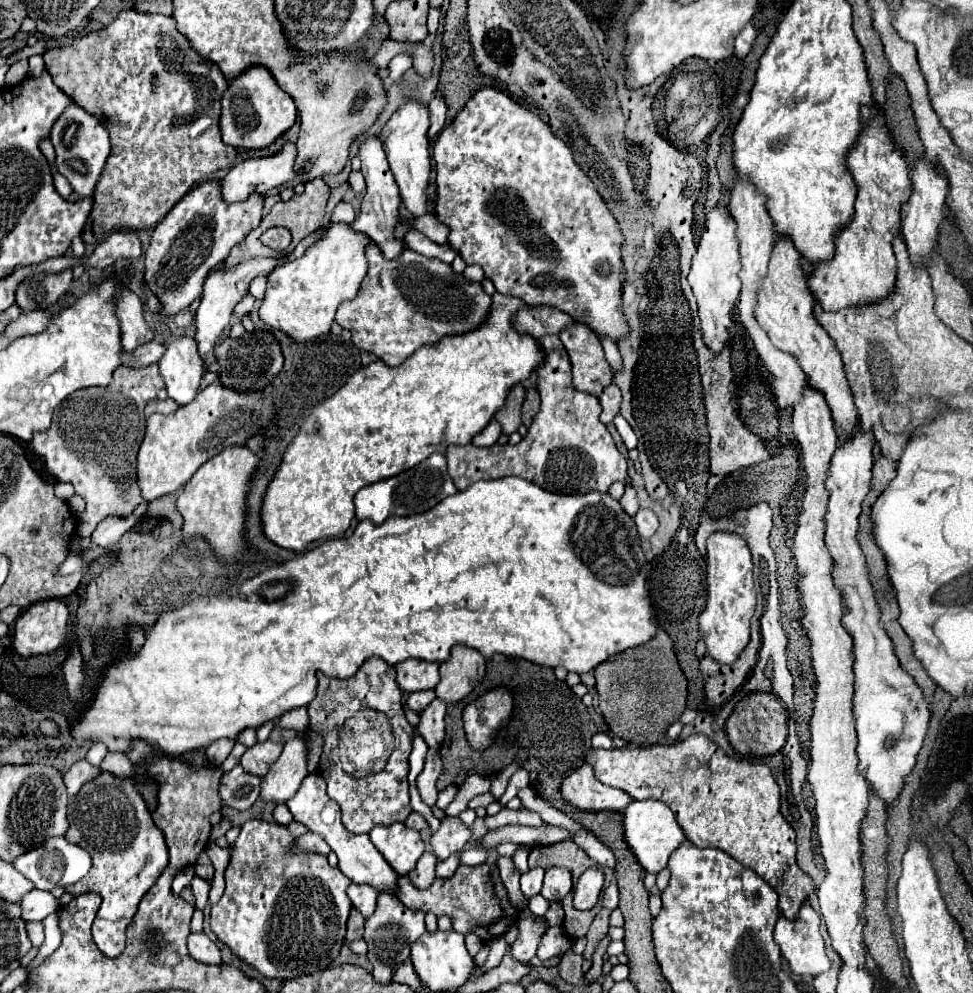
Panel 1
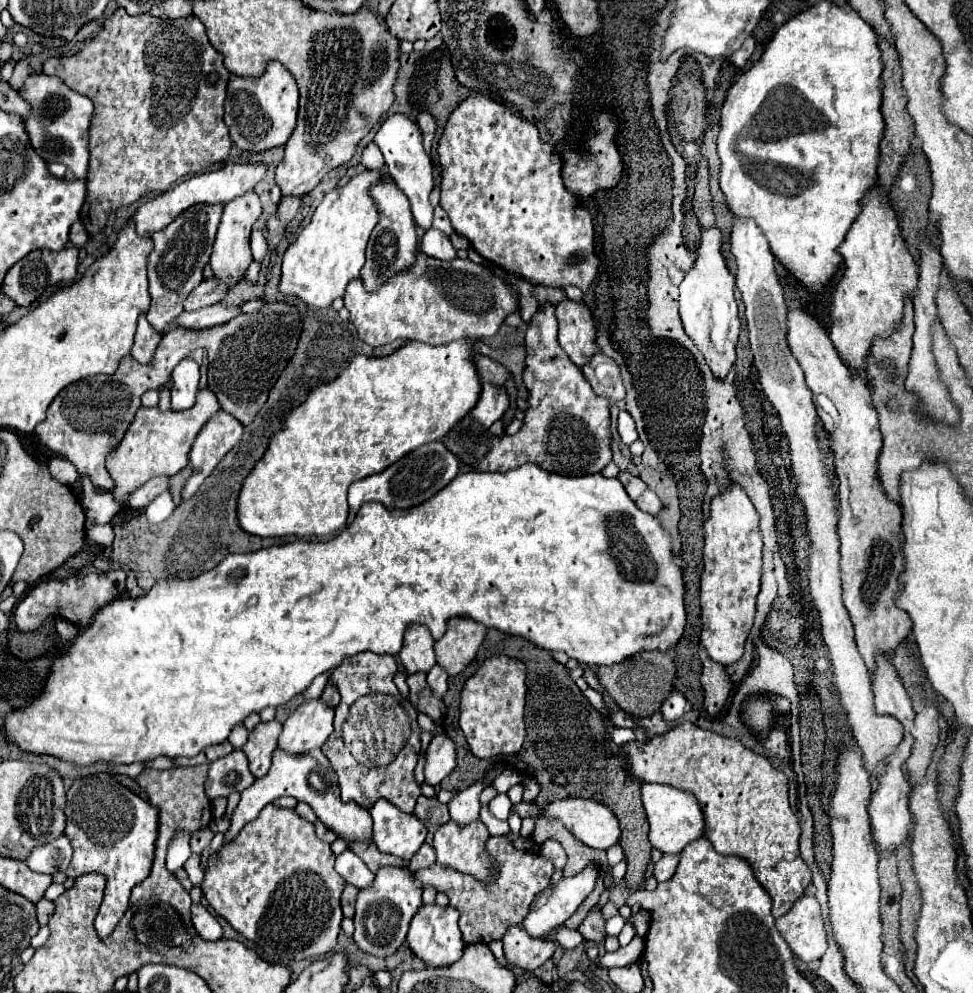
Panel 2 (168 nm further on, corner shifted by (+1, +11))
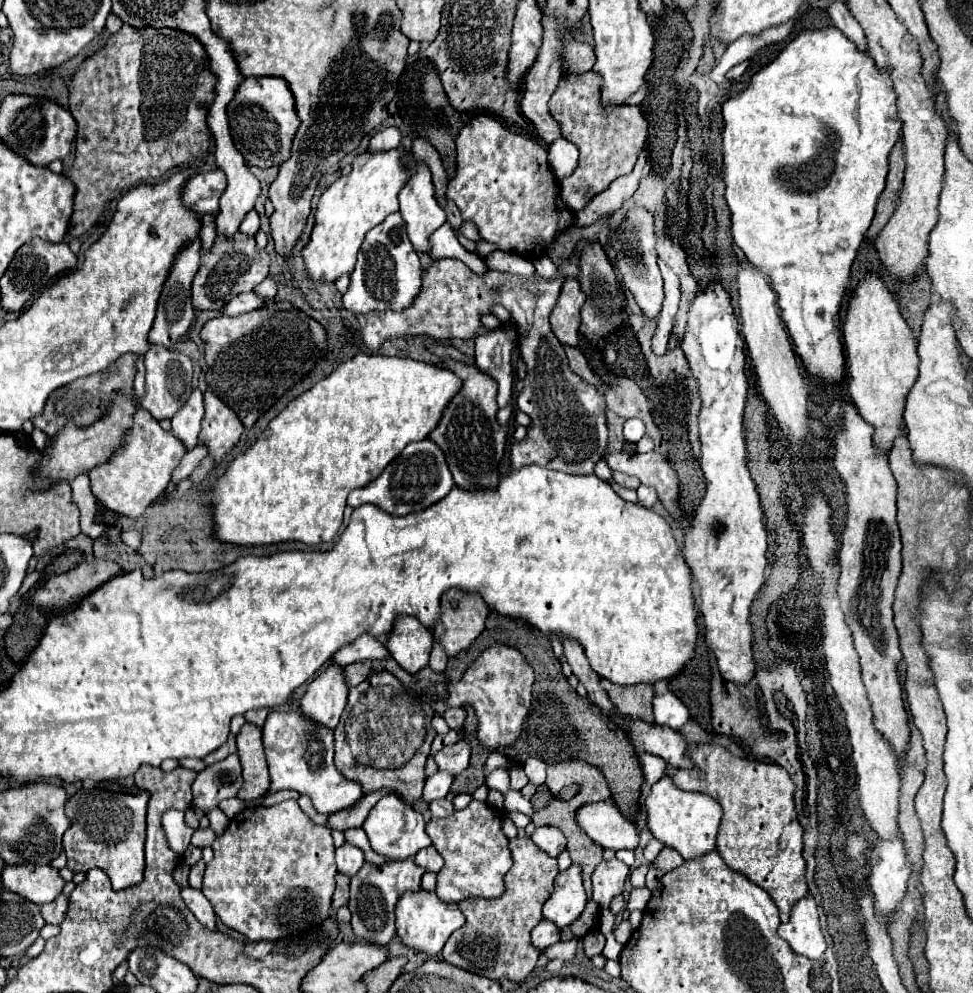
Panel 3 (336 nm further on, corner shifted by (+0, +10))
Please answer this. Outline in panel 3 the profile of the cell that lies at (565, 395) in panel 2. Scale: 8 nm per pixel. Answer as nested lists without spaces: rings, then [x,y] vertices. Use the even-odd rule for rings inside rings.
[[[443,259],[443,261],[433,261],[423,271],[421,293],[415,297],[413,305],[409,305],[407,309],[403,309],[403,311],[373,311],[373,313],[365,313],[365,315],[357,313],[355,317],[357,317],[359,327],[361,327],[363,345],[371,351],[377,351],[385,339],[421,337],[421,339],[431,339],[435,343],[443,343],[445,339],[475,339],[483,327],[481,317],[487,315],[493,305],[503,305],[521,329],[521,349],[525,351],[527,377],[525,377],[525,387],[523,387],[521,395],[517,397],[517,407],[531,417],[527,437],[511,447],[511,467],[521,469],[525,465],[537,463],[539,467],[555,469],[555,471],[563,471],[563,473],[571,473],[571,475],[591,475],[597,461],[607,451],[605,399],[597,387],[587,385],[577,373],[573,373],[569,369],[565,349],[551,331],[549,315],[557,303],[559,289],[563,285],[563,281],[565,281],[563,273],[559,273],[551,281],[543,279],[539,275],[523,279],[523,277],[515,277],[509,273],[497,273],[497,271],[487,271],[481,277],[457,259]]]

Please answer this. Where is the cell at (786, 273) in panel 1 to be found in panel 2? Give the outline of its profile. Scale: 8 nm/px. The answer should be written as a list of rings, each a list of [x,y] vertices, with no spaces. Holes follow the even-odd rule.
[[[802,308],[788,312],[788,344],[800,362],[806,384],[812,390],[818,418],[830,434],[830,450],[838,476],[838,536],[842,554],[844,606],[850,612],[856,644],[868,666],[870,676],[876,672],[876,656],[892,658],[894,650],[910,634],[910,618],[898,608],[896,598],[902,590],[900,574],[904,572],[902,556],[902,510],[894,504],[878,480],[878,456],[882,450],[882,434],[878,412],[874,410],[870,388],[864,378],[852,376],[842,356],[834,348],[826,330]]]

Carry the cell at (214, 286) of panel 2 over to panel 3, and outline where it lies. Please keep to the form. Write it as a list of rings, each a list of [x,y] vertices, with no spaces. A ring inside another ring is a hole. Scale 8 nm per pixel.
[[[235,233],[233,239],[217,237],[213,251],[201,251],[201,267],[193,279],[193,307],[197,311],[211,309],[219,311],[227,301],[237,297],[243,291],[253,291],[269,273],[269,257],[265,251],[255,247],[255,239]]]

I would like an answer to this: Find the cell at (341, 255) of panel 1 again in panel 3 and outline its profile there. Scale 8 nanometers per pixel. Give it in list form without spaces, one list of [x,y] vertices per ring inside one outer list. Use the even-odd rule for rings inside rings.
[[[403,147],[383,153],[363,153],[353,161],[349,175],[325,189],[317,205],[311,239],[301,251],[307,275],[313,283],[335,283],[341,275],[351,275],[365,235],[383,223],[387,215],[399,211],[397,195],[409,177],[401,165],[403,157]]]

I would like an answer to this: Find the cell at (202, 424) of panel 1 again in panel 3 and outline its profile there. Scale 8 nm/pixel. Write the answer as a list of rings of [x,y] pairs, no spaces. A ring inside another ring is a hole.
[[[139,407],[133,415],[133,427],[123,437],[121,447],[117,447],[109,461],[89,471],[93,495],[115,513],[139,517],[159,495],[163,495],[171,479],[171,471],[183,455],[185,447],[181,441],[177,441],[177,437],[173,437],[173,431],[163,431],[159,421],[153,421],[153,417],[149,417],[149,413]]]

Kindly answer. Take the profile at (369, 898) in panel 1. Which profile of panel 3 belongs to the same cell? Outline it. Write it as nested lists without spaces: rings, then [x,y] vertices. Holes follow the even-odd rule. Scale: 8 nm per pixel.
[[[345,843],[343,847],[337,847],[337,869],[339,869],[339,873],[353,877],[361,869],[363,863],[365,863],[365,859],[363,859],[363,851],[359,847],[353,847],[349,843]]]

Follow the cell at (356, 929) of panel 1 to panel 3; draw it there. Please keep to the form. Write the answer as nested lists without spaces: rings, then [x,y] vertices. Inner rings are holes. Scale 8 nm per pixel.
[[[337,873],[337,889],[333,895],[333,909],[347,905],[347,901],[349,901],[349,877]]]

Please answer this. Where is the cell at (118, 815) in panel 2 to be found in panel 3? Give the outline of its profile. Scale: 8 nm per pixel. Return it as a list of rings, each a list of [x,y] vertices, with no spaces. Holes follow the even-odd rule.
[[[79,789],[69,801],[67,801],[67,817],[71,819],[71,827],[63,835],[63,849],[67,853],[67,867],[73,873],[85,873],[91,867],[103,869],[115,891],[127,889],[129,885],[137,885],[143,881],[145,871],[145,817],[147,817],[147,803],[149,793],[141,791],[137,795],[123,795],[103,789]]]

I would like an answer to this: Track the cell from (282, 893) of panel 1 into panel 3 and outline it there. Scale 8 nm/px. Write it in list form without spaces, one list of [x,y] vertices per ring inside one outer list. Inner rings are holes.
[[[297,801],[243,809],[231,819],[227,831],[217,837],[211,847],[215,857],[207,863],[201,891],[213,905],[217,917],[249,941],[277,941],[293,933],[309,931],[313,925],[321,925],[325,917],[329,917],[337,875],[333,837],[325,825],[315,825],[301,811]]]

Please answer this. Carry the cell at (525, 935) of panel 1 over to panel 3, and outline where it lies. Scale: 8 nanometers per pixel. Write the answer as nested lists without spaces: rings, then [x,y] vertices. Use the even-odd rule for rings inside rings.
[[[571,865],[555,877],[555,889],[543,905],[543,917],[563,929],[581,915],[585,903],[587,895],[581,883],[581,867]]]

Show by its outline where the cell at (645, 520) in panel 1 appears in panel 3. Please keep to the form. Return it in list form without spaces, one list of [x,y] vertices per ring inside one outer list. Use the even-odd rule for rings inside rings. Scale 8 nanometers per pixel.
[[[641,485],[641,487],[637,489],[637,495],[639,495],[639,503],[641,503],[643,507],[653,507],[653,505],[657,503],[657,491],[655,491],[653,487]]]

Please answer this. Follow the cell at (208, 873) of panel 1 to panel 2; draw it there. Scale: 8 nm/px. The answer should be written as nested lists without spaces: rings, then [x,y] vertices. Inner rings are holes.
[[[204,828],[204,830],[194,832],[194,836],[192,836],[192,840],[190,840],[190,844],[192,844],[192,852],[194,852],[194,854],[202,854],[204,848],[210,844],[212,836],[214,836],[214,834],[212,834],[210,828]]]

